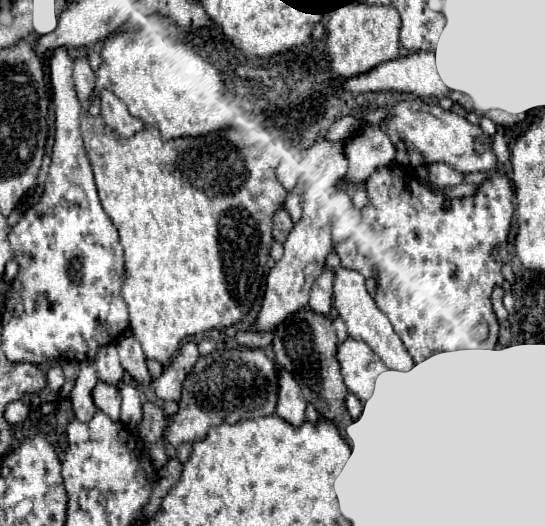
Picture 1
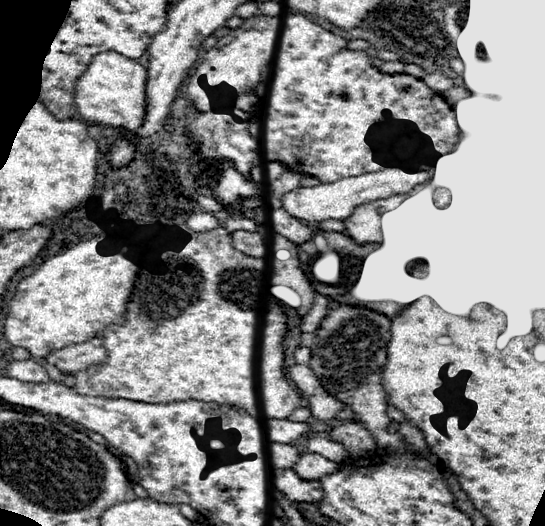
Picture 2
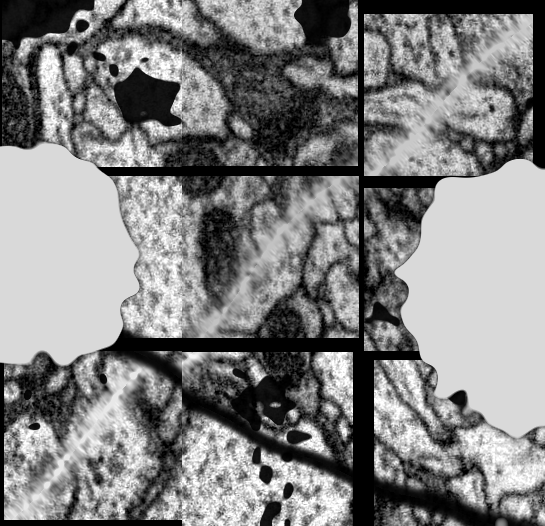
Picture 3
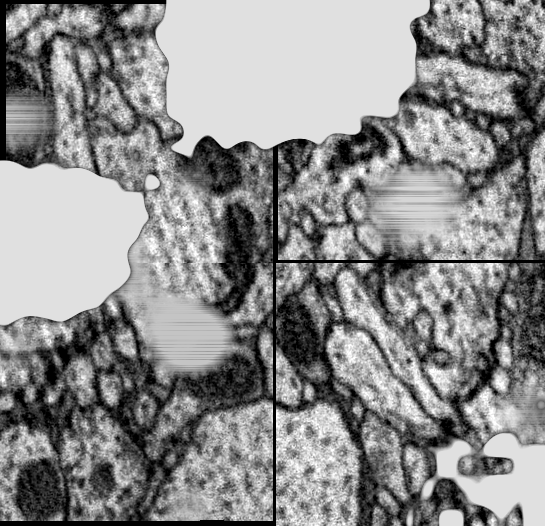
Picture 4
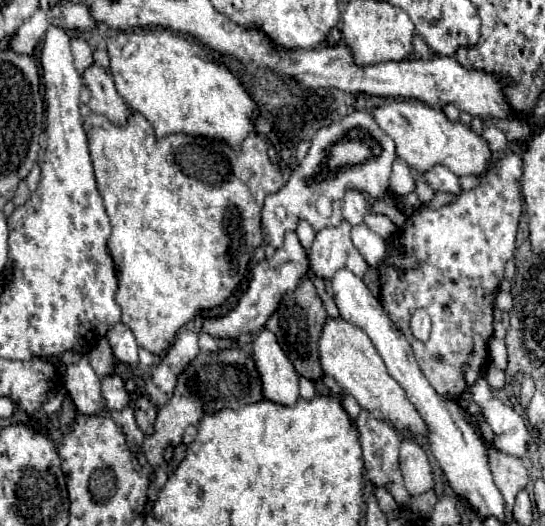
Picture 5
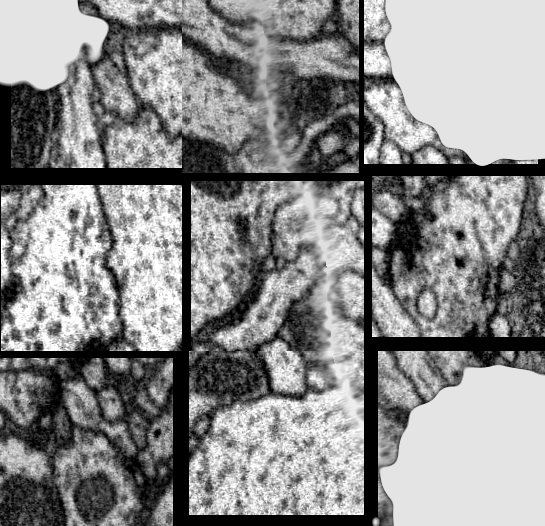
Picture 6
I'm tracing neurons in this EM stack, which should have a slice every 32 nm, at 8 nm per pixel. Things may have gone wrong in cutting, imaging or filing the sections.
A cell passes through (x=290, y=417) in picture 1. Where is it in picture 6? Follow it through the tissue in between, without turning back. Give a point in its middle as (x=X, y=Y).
(x=287, y=371)

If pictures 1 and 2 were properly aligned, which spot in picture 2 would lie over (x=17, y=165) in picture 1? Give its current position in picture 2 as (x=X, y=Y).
(x=94, y=468)

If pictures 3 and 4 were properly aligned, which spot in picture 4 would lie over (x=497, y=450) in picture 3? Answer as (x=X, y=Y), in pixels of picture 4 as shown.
(x=493, y=422)

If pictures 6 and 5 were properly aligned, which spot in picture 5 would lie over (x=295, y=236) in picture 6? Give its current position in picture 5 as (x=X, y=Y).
(x=282, y=225)

